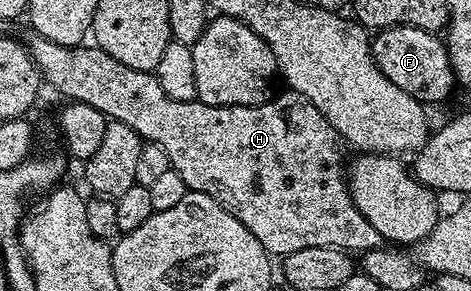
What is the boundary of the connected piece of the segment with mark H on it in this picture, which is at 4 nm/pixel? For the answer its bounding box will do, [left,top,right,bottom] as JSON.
[20,29,383,257]

